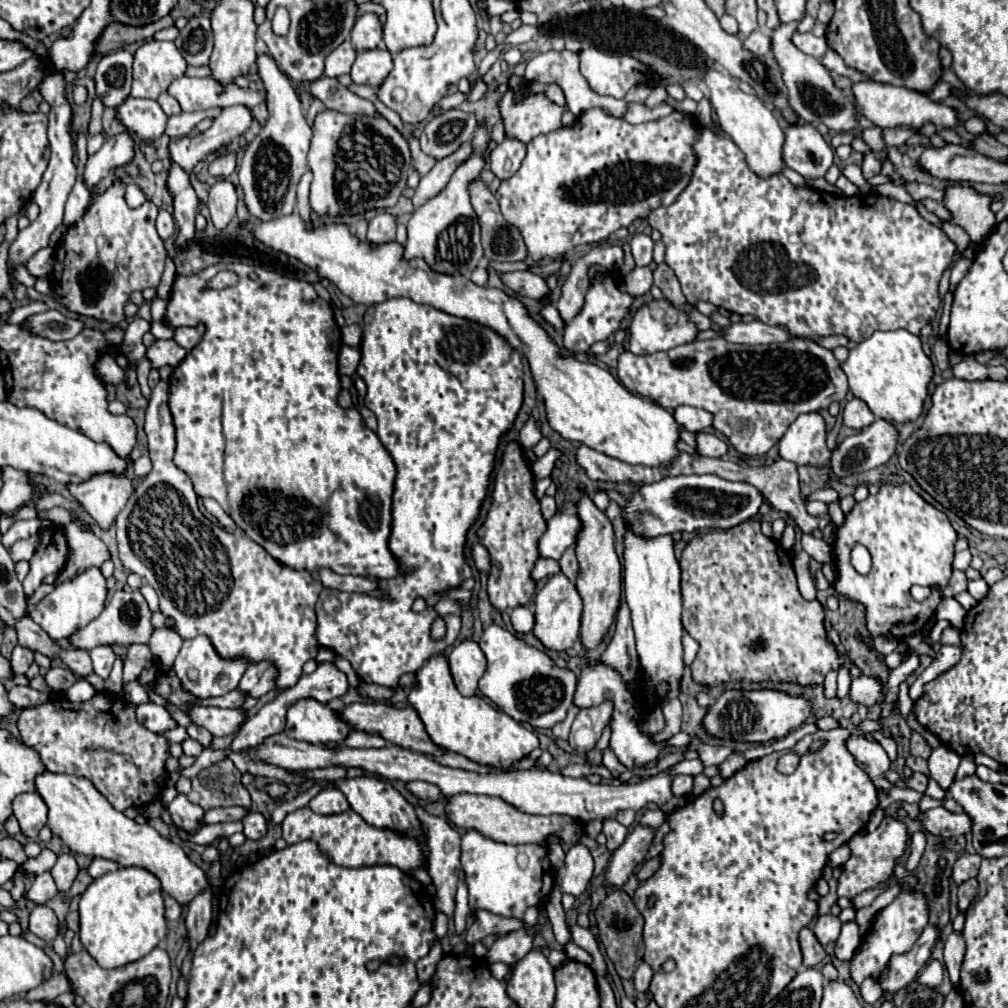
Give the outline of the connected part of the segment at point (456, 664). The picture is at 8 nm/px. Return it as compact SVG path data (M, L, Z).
M472 639L456 645L448 655L448 665L456 683L456 689L462 695L474 695L480 677L486 671L486 657L480 645Z

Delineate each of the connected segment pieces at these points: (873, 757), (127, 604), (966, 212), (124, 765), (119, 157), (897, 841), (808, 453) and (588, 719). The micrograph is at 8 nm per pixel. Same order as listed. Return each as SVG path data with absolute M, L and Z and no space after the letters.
M858 735L858 737L850 737L846 747L856 757L856 763L868 773L868 777L872 779L876 789L894 787L884 777L884 771L890 769L890 759L878 741L866 741L862 735Z
M116 591L110 599L110 603L104 607L104 611L92 621L88 623L84 629L76 631L70 641L80 647L80 649L94 649L98 645L120 645L120 647L130 647L136 643L148 643L150 637L154 633L154 625L152 625L152 609L148 607L146 599L142 593L138 591Z
M948 187L942 203L950 209L956 225L960 225L974 243L980 243L984 239L984 233L988 233L988 229L994 225L990 197L978 195L972 187Z
M96 693L90 701L84 701L84 703L72 703L72 701L68 701L68 699L54 699L54 701L48 701L48 703L44 703L44 705L40 705L40 707L24 709L22 715L18 717L18 729L20 729L22 741L24 741L28 747L32 747L32 749L38 751L38 755L40 755L40 759L42 759L46 771L50 771L50 773L66 773L66 775L76 775L76 777L90 779L90 781L94 783L94 787L108 799L108 803L110 803L116 811L124 811L124 809L128 809L128 807L140 807L140 805L142 805L142 789L144 789L144 805L152 803L152 801L158 797L158 783L156 783L156 779L160 779L162 775L164 775L164 779L166 779L166 769L164 769L164 761L168 759L168 753L166 753L168 743L166 743L166 739L160 737L160 735L156 735L156 733L152 733L152 731L148 731L148 729L144 729L142 725L138 725L136 717L134 717L134 705L132 705L132 703L126 703L124 699L120 699L120 697L116 697L116 695Z
M130 133L114 135L112 139L106 139L102 149L94 153L84 169L84 183L88 189L96 187L114 167L126 165L134 157L134 143Z
M888 813L884 815L884 819L882 819L882 823L878 825L876 831L864 835L864 837L860 837L860 835L852 837L852 841L848 841L852 855L842 865L842 875L838 879L838 897L856 897L858 893L872 889L872 887L880 885L882 881L890 879L892 873L894 873L896 861L908 849L908 841L910 841L910 837L908 837L904 821L890 817Z
M818 413L800 415L778 443L780 457L796 465L828 465L826 425Z
M606 701L604 705L592 707L592 709L580 709L580 713L574 719L572 731L570 731L570 739L568 739L570 747L578 753L586 753L594 749L604 727L610 721L610 713L612 713L610 701Z

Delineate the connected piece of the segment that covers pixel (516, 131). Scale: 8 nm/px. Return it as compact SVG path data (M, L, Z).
M524 85L522 91L508 89L498 99L498 109L506 137L522 143L530 143L536 135L560 129L560 117L566 111L566 107L552 103L544 93L530 93L528 85Z

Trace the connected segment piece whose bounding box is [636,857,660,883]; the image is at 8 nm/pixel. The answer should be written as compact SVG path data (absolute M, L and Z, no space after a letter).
M654 857L654 859L650 859L650 861L646 861L640 869L638 869L638 873L636 873L636 879L640 881L640 883L644 883L646 879L650 879L654 873L656 873L656 869L660 867L660 857Z

